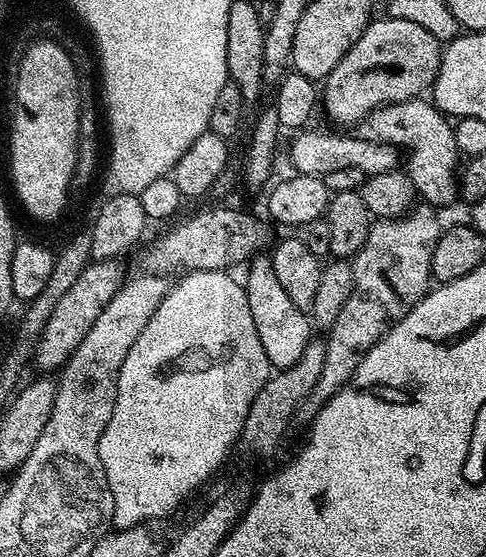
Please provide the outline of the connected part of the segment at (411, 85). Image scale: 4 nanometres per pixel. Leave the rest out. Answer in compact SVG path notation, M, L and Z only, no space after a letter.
M389 16L375 17L365 32L358 37L356 44L348 48L344 60L340 60L340 64L336 64L336 68L332 68L330 75L324 79L324 85L320 90L321 109L326 109L327 116L342 125L339 127L350 128L361 122L371 110L425 95L433 87L438 75L442 48L443 43L438 42L436 36L432 36L432 32L420 28L420 24L412 24L412 20L400 20Z

